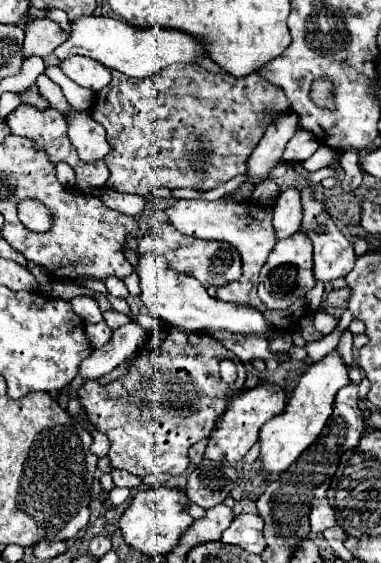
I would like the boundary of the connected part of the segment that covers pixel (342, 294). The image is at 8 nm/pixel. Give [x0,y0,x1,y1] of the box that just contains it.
[327,286,351,308]

